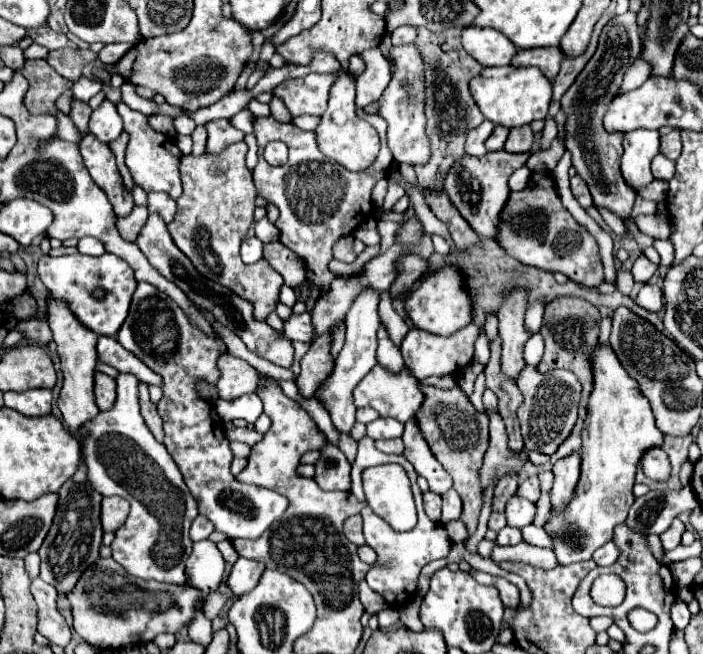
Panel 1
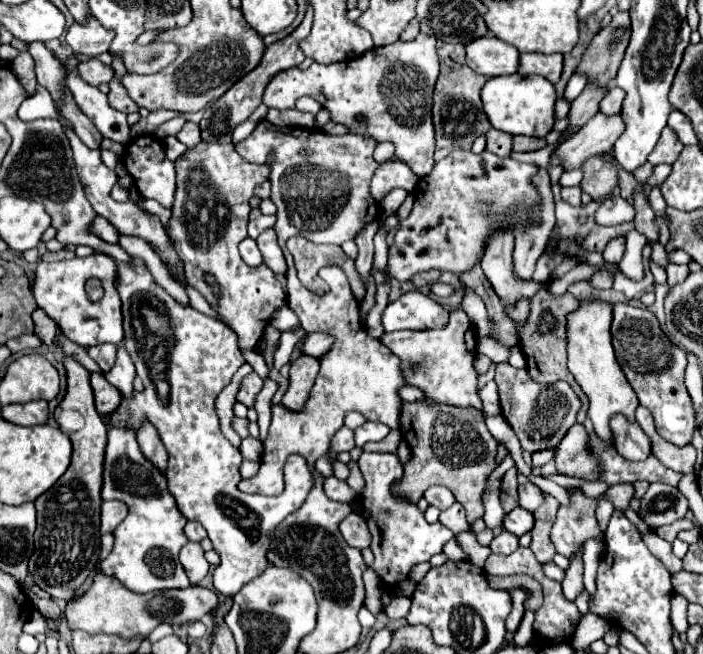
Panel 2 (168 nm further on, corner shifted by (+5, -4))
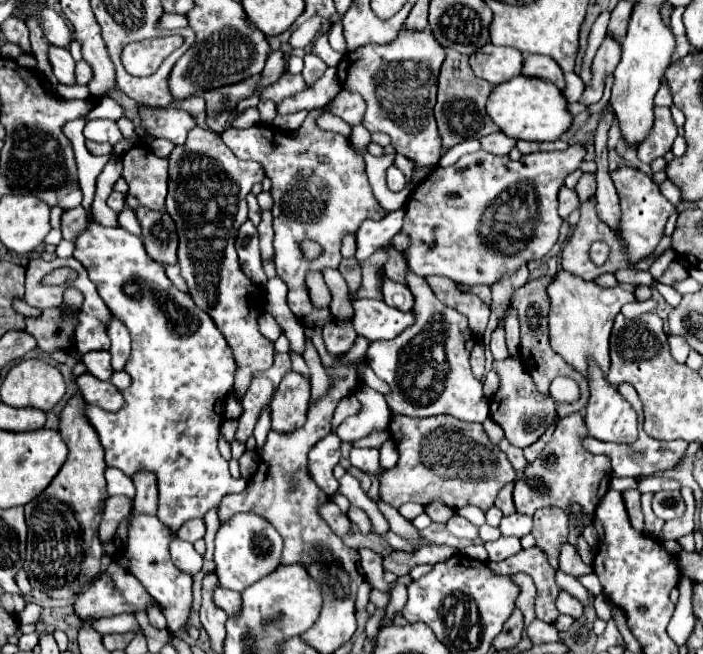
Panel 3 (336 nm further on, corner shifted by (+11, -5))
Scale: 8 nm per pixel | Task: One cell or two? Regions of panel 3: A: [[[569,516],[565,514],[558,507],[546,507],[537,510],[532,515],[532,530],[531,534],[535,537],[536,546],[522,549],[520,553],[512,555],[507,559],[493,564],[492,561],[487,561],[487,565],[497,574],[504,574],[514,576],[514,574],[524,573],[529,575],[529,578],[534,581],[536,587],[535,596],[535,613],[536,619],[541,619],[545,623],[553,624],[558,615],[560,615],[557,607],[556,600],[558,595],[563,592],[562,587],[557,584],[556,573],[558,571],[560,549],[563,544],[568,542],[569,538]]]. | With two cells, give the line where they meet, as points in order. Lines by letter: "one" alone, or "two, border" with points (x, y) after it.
A: two, border (536, 546), (543, 550), (548, 562), (557, 570)

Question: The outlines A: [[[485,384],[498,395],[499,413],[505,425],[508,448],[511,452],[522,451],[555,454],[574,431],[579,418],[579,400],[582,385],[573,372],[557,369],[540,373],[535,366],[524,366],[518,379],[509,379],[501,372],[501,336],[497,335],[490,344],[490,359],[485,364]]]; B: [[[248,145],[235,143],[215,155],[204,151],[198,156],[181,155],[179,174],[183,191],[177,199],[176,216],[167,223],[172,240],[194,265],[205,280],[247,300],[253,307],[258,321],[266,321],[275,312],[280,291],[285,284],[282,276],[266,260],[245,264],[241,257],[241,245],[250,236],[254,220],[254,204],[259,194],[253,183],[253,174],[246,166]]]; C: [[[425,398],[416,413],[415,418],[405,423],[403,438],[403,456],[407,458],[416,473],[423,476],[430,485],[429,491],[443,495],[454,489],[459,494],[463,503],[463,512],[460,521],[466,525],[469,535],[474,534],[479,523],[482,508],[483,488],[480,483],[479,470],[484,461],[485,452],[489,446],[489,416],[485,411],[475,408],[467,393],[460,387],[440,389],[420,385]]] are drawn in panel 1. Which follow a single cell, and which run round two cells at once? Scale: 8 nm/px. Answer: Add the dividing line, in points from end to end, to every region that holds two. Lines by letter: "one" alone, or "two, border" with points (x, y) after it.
A: two, border (515, 380), (522, 397), (522, 401), (517, 407), (516, 417), (520, 426), (524, 450)
B: one
C: two, border (415, 418), (419, 432), (427, 447), (451, 478), (453, 488)

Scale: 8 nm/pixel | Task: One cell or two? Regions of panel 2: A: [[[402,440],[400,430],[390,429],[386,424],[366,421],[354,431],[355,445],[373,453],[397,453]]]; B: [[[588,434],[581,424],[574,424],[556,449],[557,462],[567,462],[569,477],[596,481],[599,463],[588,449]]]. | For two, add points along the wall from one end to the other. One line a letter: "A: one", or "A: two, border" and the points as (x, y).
A: two, border (391, 429), (378, 441), (368, 441), (362, 447)
B: one

